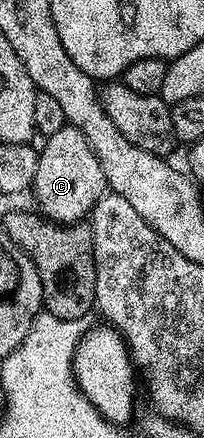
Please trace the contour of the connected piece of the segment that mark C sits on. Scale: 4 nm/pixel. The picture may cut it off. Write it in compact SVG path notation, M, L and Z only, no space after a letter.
M67 125L60 132L52 132L38 150L38 167L32 195L38 201L37 209L51 222L69 224L83 221L97 202L108 193L104 168L90 147L90 141L76 126Z

